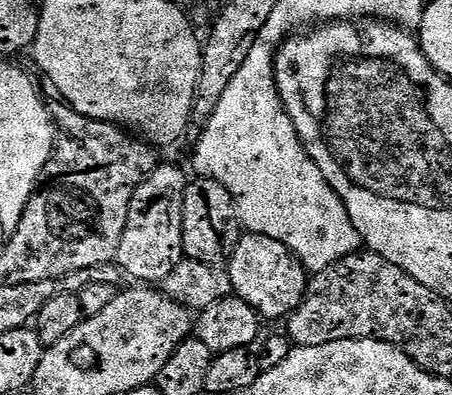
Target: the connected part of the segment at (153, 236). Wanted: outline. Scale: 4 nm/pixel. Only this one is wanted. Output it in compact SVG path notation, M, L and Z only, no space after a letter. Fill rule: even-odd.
M159 165L134 188L130 199L130 216L120 241L117 266L131 280L158 285L182 262L184 252L185 201L188 178L178 167Z

